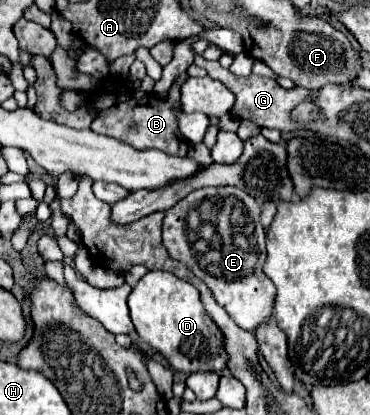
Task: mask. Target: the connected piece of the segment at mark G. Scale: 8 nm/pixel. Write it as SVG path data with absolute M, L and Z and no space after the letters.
M201 54L195 56L195 64L201 66L201 68L205 68L211 78L217 78L217 80L225 82L227 88L237 96L235 106L233 106L233 112L231 112L235 118L239 118L239 120L245 118L245 120L251 120L253 124L257 124L259 128L267 126L267 128L275 128L275 130L279 130L279 132L295 132L295 130L303 128L303 124L291 122L289 114L291 114L291 110L293 110L297 104L301 104L301 102L309 96L309 90L305 90L305 88L285 90L285 88L281 88L275 80L271 80L271 78L261 78L261 76L255 76L255 74L251 74L251 76L247 76L247 78L235 76L235 74L231 74L229 70L221 68L219 62L211 62L211 60L203 58Z

